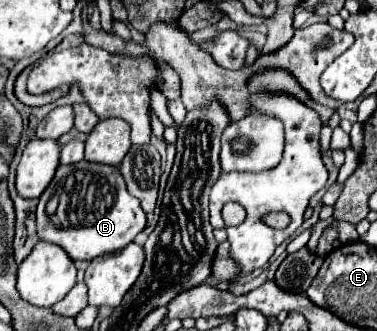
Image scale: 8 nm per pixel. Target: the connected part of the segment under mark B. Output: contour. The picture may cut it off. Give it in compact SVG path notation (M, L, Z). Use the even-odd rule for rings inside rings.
M78 162L70 166L58 166L50 186L42 192L38 208L36 208L36 226L38 238L50 244L62 246L72 260L94 260L102 254L112 254L126 248L146 226L146 214L142 212L138 200L128 194L126 182L116 166L94 164L94 162Z

